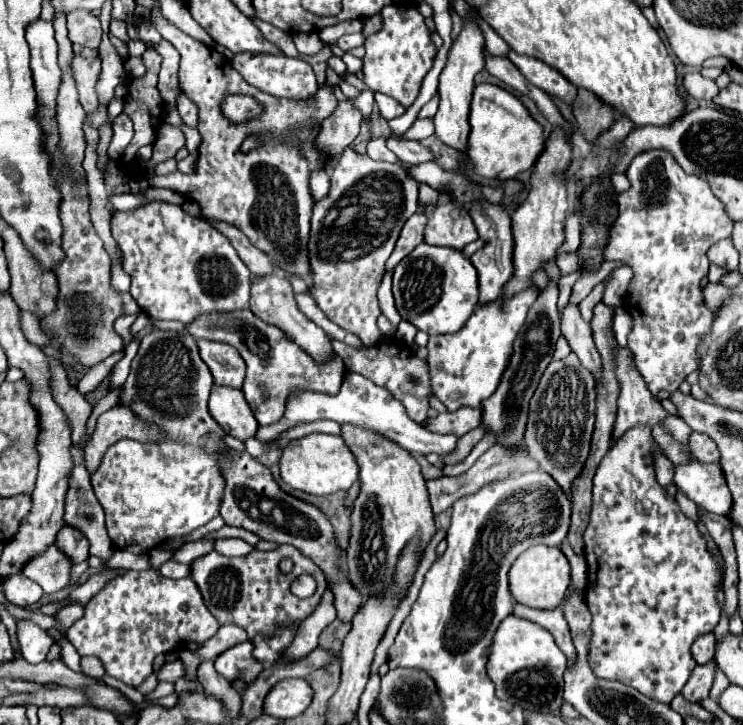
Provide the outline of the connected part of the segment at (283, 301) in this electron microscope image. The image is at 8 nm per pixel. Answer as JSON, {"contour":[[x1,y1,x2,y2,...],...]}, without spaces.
{"contour":[[270,274,266,278,260,278,258,282,254,280,252,284,252,298,250,298,250,310,264,322,268,324,274,324,278,326,280,330,284,330,298,346,302,346,314,360,328,360,334,350,332,350,332,344,330,344,330,338,326,336,326,332,322,328,318,328,312,320,308,320,298,304,296,304,296,298,294,298,294,292,292,292,292,286,290,286,290,280,286,276,278,276,278,274]]}

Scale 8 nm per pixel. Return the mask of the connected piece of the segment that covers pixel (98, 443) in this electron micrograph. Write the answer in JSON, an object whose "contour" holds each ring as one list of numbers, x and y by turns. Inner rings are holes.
{"contour":[[114,406,98,418,98,426,84,448,84,460,88,474,94,474,104,452,120,438,134,438,140,442,154,442,164,438,164,434,150,424,140,422,128,408]]}

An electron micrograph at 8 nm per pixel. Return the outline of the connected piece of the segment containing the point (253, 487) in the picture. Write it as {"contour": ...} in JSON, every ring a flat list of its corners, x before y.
{"contour":[[234,454,230,462,222,462,222,472,226,472,226,488,220,504,220,516,224,518,224,522,230,526,246,528,262,540,270,540,276,544,292,544,302,554,312,558,330,580,336,598,334,606,338,612,338,620,344,624,352,622,352,614,356,614,356,610,360,610,362,606,362,596,352,588,346,578,346,572,336,568,344,562,344,558,336,550,336,538,326,516,316,506,284,494,274,482,270,470,250,454]]}

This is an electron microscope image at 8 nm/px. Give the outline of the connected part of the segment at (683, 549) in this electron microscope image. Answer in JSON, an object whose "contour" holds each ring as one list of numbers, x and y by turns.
{"contour":[[630,428,596,468,592,512,584,532,588,564,586,606,592,614,588,664,598,678,618,680,656,702,670,704,696,666,690,646,698,636,712,632,720,620,722,606,718,594,722,590,724,570,708,550,708,542,698,526,680,512,676,500,668,498,656,482,650,442,650,428]]}

